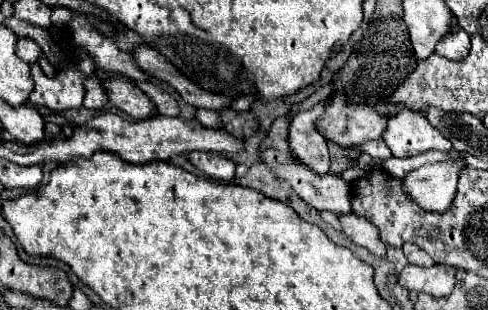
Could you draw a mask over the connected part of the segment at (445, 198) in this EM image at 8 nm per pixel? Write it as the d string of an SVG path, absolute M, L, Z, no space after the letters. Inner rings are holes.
M447 160L437 164L425 164L405 176L405 192L413 200L431 212L445 212L451 208L457 194L457 180L465 170L465 160Z

